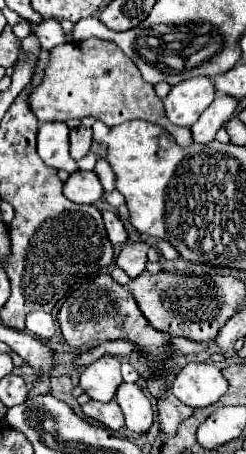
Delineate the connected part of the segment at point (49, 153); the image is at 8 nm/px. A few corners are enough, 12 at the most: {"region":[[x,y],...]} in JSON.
{"region":[[42,122],[38,154],[48,166],[74,174],[70,128]]}

